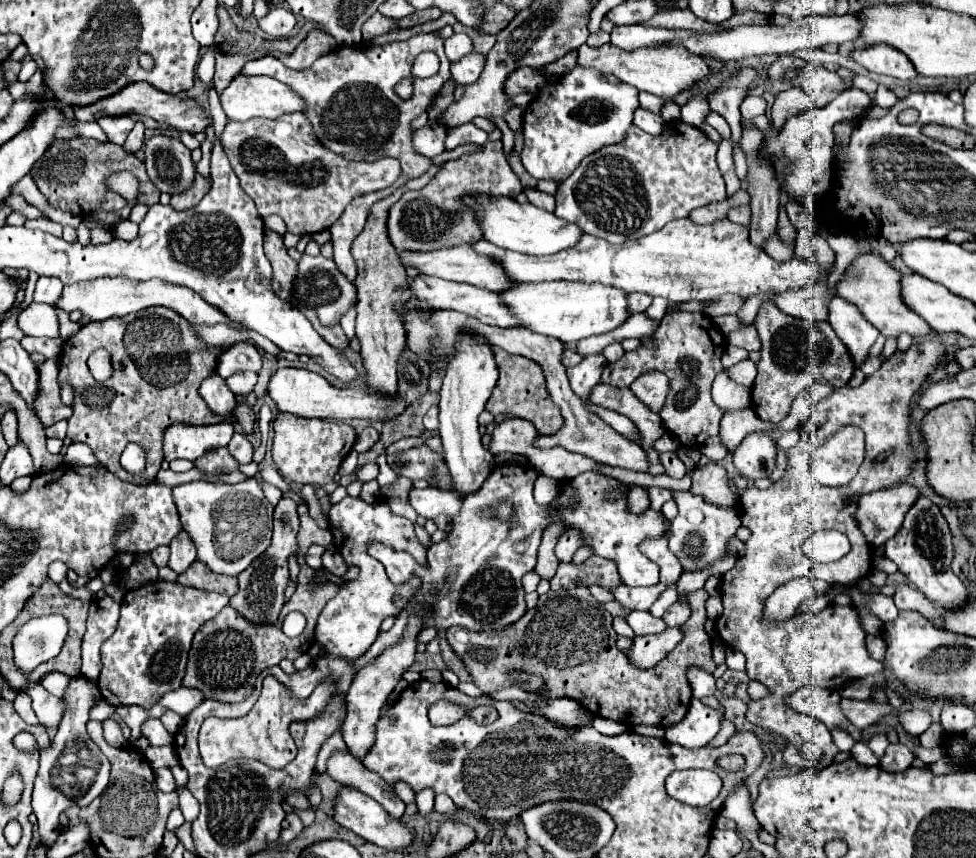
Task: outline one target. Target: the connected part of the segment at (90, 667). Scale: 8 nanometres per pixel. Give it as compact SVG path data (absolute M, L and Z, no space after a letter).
M112 596L96 598L92 602L88 614L88 630L82 640L82 674L86 678L98 678L98 672L102 670L100 646L114 634L118 618L120 602L116 602Z

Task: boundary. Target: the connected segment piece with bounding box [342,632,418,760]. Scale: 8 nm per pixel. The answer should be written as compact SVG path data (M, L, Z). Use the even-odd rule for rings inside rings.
M410 632L410 636L406 636L406 640L402 640L402 644L396 644L394 648L390 648L390 652L382 652L382 656L378 656L378 660L374 660L374 664L368 664L366 668L362 668L362 672L358 672L358 676L354 676L352 686L346 694L346 704L348 704L348 712L350 716L346 716L346 728L342 728L344 734L344 742L350 748L350 752L354 752L354 756L360 760L366 752L366 748L370 748L370 744L374 742L374 728L380 716L380 708L386 704L390 692L394 690L396 682L400 680L402 672L406 672L412 662L414 662L414 654L416 654L416 636L418 632Z

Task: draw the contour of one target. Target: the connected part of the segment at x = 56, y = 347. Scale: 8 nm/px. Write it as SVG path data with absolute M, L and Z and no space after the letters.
M24 336L22 346L28 352L40 352L46 358L58 358L62 352L64 340L62 338L30 338L30 336Z

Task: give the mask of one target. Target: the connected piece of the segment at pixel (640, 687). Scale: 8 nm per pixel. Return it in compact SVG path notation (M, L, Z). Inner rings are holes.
M576 588L576 596L572 596L568 590L550 590L544 596L540 596L536 608L528 610L518 622L494 630L494 632L470 632L466 628L452 626L446 630L446 640L456 652L456 656L466 664L466 670L474 678L474 684L482 692L496 692L502 688L510 688L510 672L526 672L532 676L540 676L544 680L544 692L550 698L572 698L580 702L584 708L588 708L596 716L604 716L608 720L624 722L631 725L655 725L666 728L682 720L684 710L690 706L690 692L692 686L688 682L688 670L690 668L706 668L706 672L714 672L714 662L712 662L712 650L710 650L710 638L704 630L706 624L706 600L708 594L704 590L698 590L690 594L690 606L692 606L692 616L690 620L682 626L684 628L684 638L682 642L670 652L664 660L660 660L654 668L642 670L636 668L622 650L616 646L616 630L612 626L612 614L590 594L588 588Z

